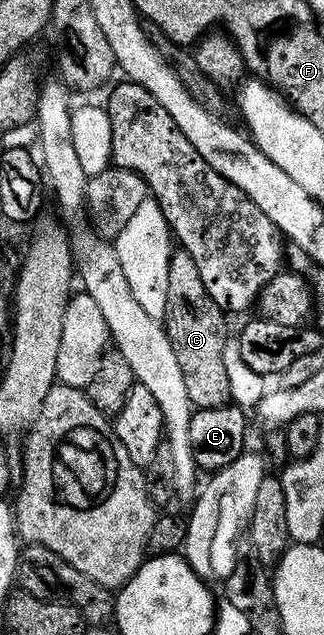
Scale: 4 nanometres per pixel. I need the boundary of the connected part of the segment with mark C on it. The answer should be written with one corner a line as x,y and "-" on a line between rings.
175,250
168,267
168,296
165,297
163,322
191,406
216,408
225,406
230,400
230,387
226,374
223,347
227,343
226,313
216,305
204,287
200,271
192,257
184,250

